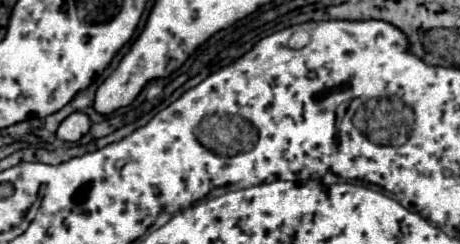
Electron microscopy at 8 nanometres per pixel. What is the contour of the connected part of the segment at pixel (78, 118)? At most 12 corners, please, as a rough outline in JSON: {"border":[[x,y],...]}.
{"border":[[73,112],[61,122],[57,138],[77,142],[89,132],[87,114]]}

